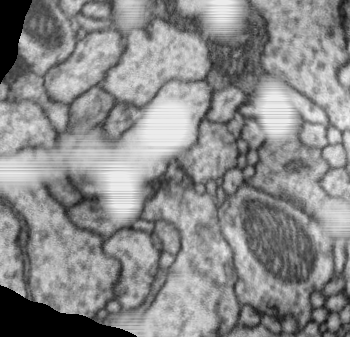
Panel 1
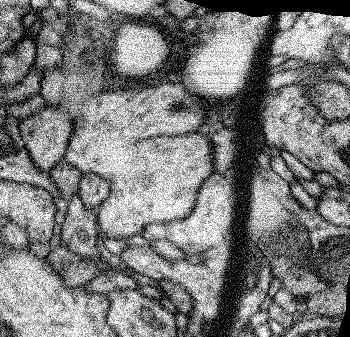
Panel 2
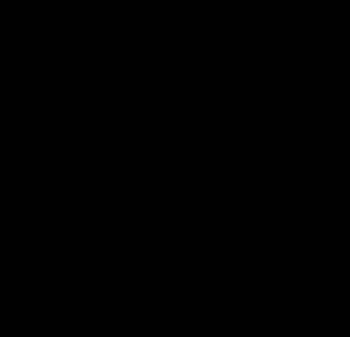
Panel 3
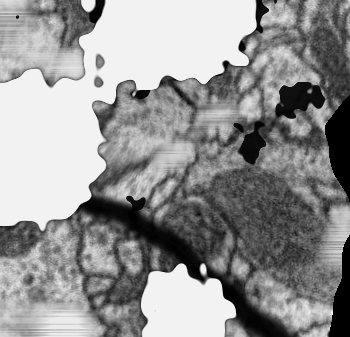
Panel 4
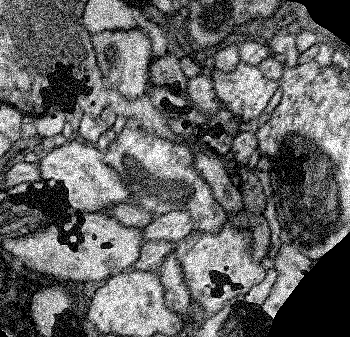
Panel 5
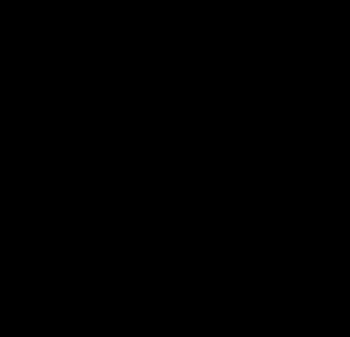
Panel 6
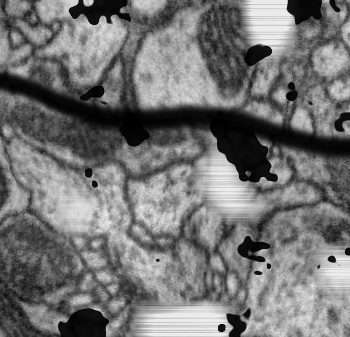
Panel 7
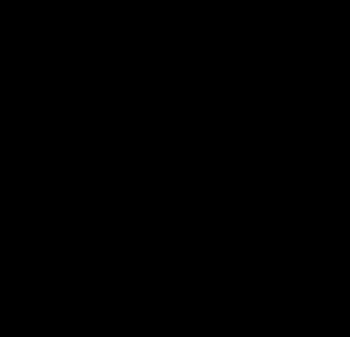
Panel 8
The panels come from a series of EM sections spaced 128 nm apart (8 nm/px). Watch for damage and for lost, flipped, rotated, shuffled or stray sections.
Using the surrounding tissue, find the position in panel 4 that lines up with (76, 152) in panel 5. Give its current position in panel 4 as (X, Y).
(187, 129)

